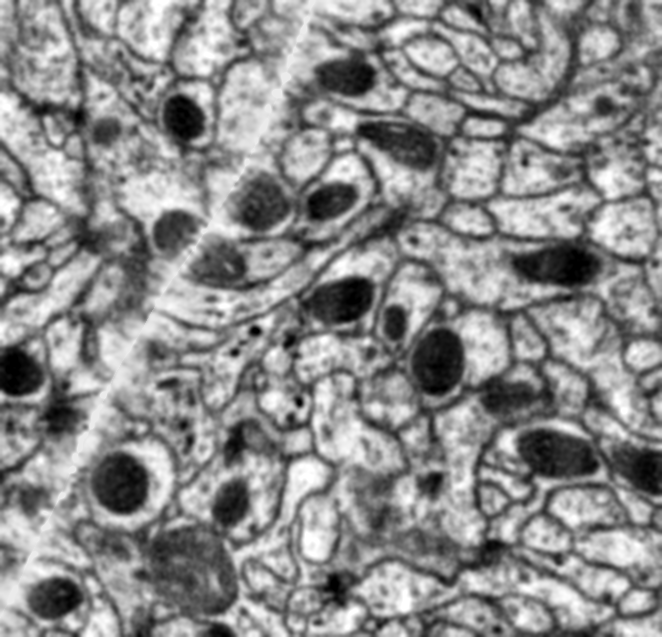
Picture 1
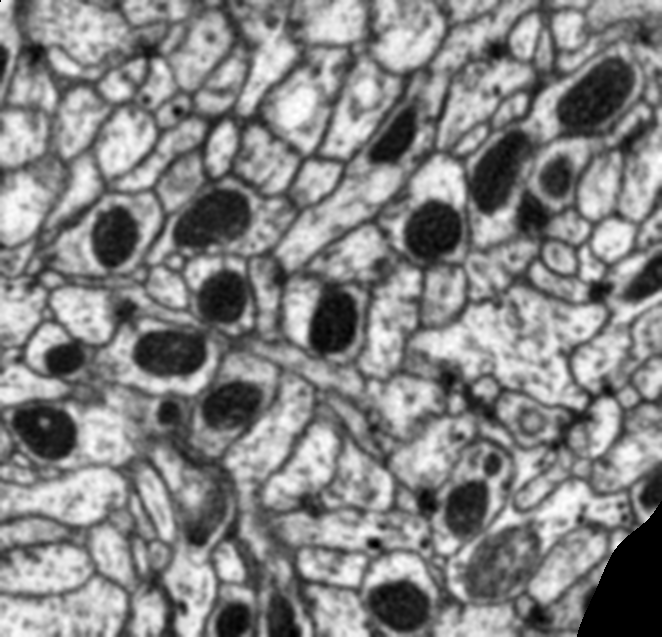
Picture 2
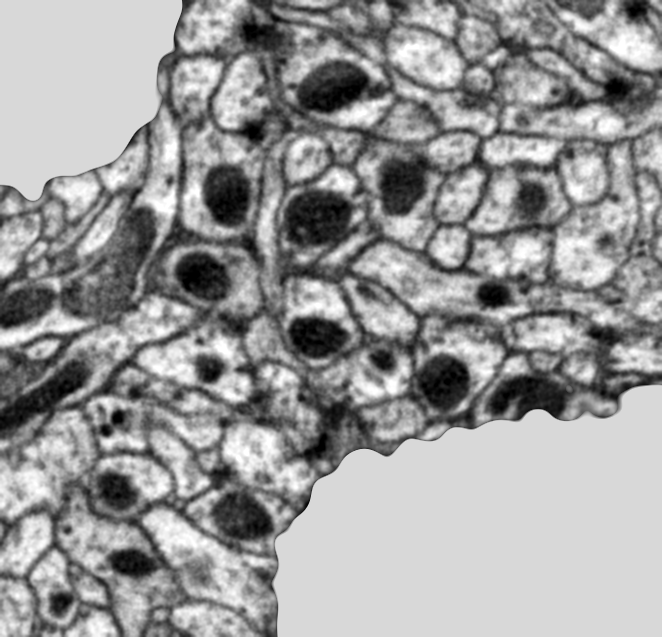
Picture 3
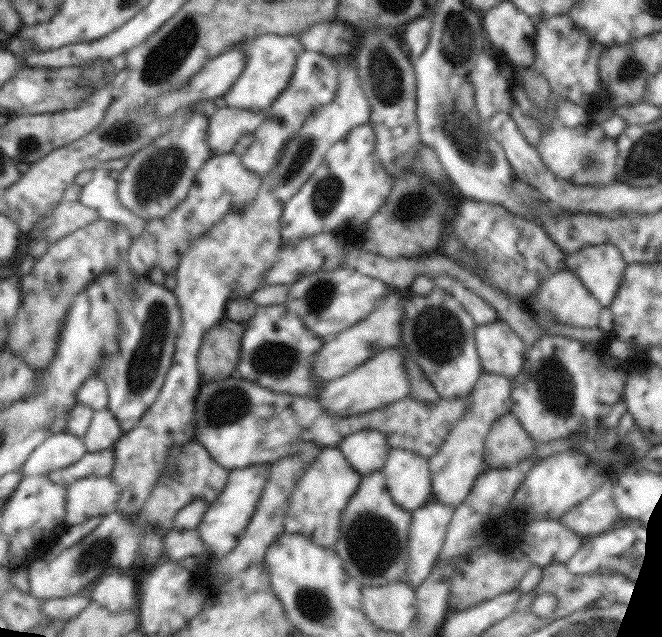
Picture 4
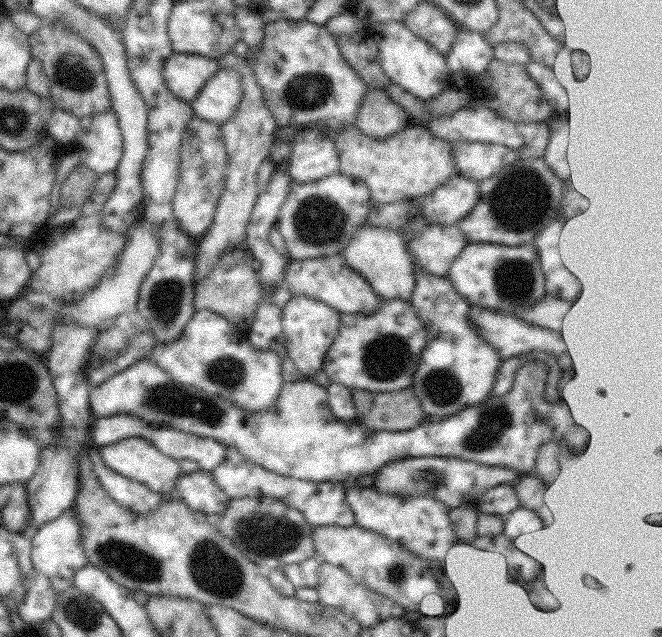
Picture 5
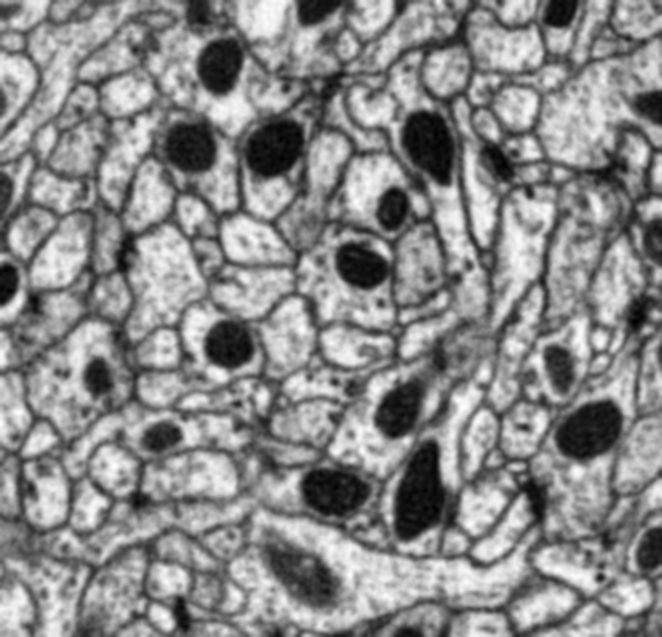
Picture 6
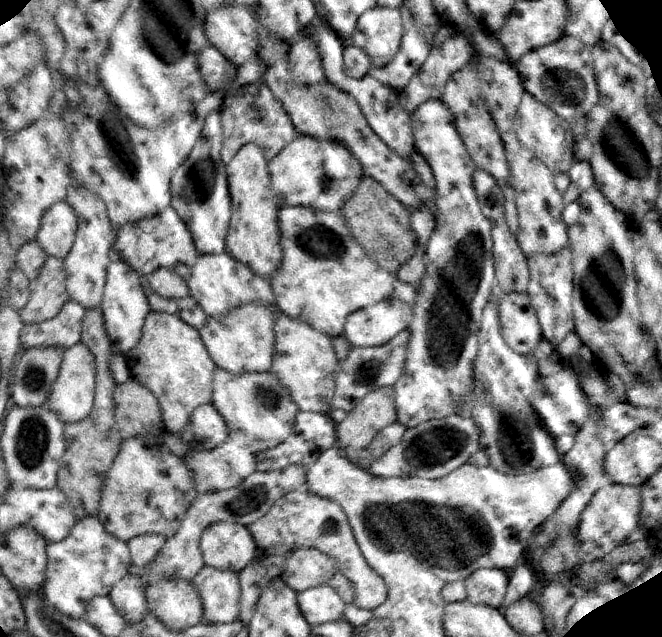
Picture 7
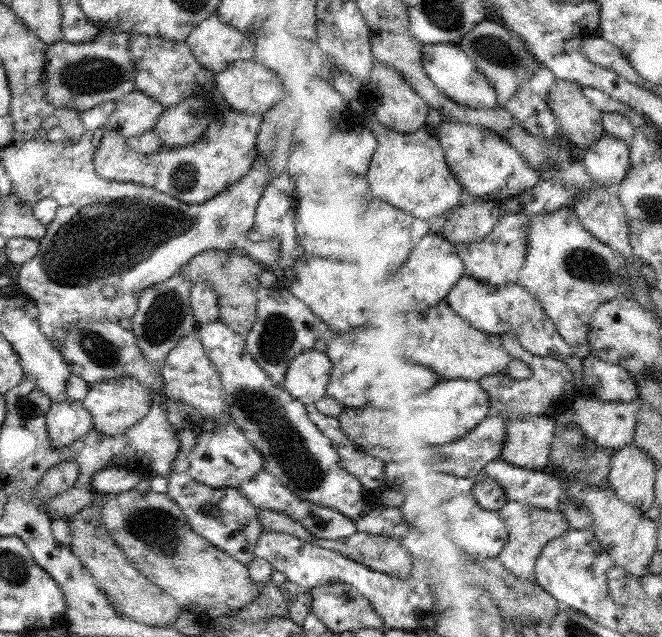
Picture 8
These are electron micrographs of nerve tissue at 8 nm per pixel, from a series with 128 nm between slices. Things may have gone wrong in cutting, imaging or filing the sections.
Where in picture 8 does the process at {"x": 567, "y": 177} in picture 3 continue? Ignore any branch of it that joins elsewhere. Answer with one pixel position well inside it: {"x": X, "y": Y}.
{"x": 606, "y": 161}

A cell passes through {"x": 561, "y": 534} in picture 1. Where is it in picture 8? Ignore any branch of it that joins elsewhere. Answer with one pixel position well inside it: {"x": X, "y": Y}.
{"x": 480, "y": 531}

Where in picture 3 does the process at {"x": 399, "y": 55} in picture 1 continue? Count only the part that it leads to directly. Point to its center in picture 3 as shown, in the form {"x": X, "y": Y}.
{"x": 456, "y": 111}

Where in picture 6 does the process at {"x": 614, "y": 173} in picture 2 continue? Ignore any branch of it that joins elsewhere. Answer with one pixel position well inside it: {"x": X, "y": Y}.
{"x": 447, "y": 71}

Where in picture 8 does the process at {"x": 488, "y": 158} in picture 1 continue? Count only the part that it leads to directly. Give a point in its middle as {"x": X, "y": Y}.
{"x": 471, "y": 222}

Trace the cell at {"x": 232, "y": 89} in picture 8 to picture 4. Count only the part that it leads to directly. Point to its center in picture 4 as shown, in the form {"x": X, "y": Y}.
{"x": 566, "y": 298}

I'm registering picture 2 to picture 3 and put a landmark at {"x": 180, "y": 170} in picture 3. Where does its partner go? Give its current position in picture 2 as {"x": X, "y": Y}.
{"x": 123, "y": 390}

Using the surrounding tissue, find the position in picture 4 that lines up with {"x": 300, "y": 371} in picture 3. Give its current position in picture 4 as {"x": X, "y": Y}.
{"x": 293, "y": 279}

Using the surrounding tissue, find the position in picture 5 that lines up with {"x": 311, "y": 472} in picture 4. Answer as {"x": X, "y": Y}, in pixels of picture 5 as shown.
{"x": 486, "y": 284}

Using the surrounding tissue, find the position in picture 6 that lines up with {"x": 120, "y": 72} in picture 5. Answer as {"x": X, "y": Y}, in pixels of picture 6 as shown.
{"x": 98, "y": 568}

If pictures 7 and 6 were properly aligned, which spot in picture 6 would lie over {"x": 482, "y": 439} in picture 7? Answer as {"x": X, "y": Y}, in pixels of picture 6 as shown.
{"x": 386, "y": 508}

